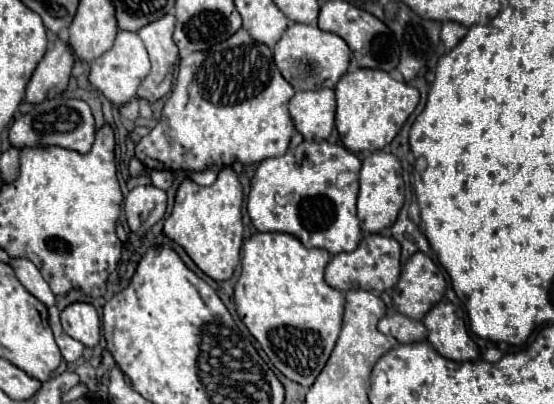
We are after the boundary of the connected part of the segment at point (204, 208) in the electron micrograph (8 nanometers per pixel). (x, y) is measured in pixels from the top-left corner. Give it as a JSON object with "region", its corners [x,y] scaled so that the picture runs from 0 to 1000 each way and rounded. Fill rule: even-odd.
{"region":[[[417,411],[399,416],[381,460],[359,460],[334,441],[319,465],[312,525],[298,545],[294,574],[323,604],[377,688],[388,698],[413,693],[431,653],[439,606],[437,515],[439,468]]]}

